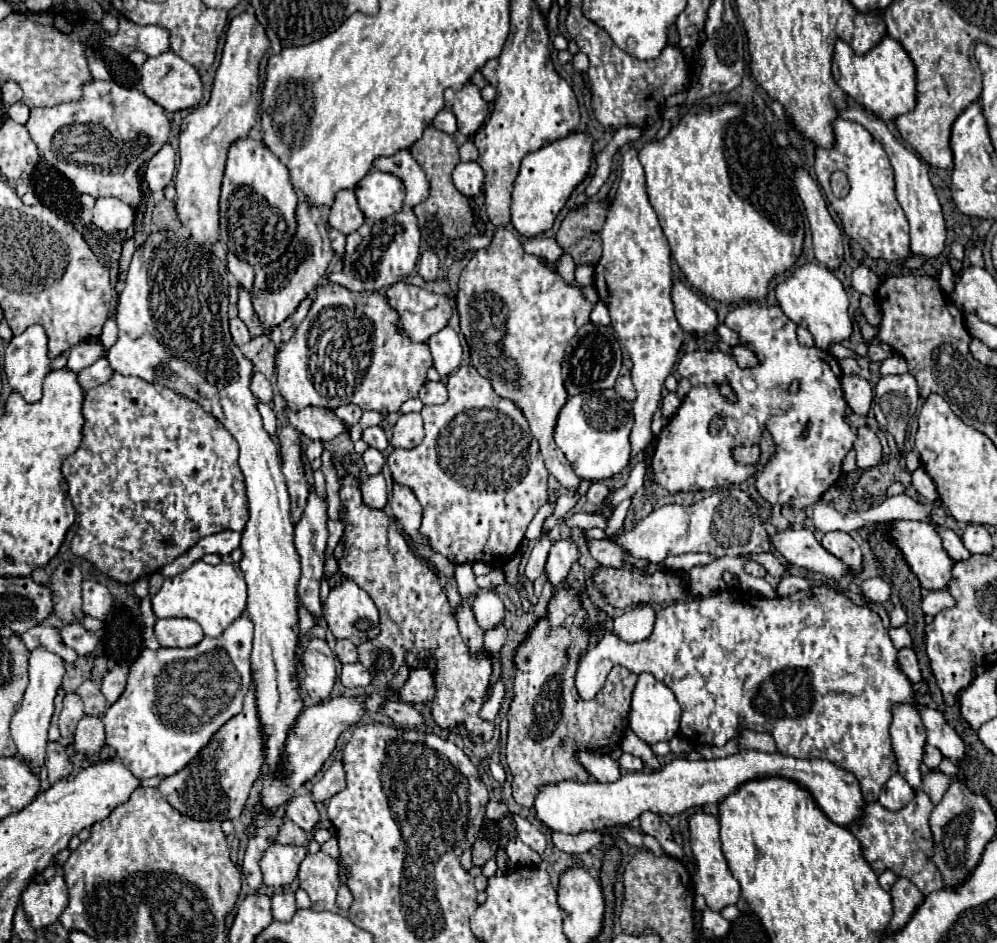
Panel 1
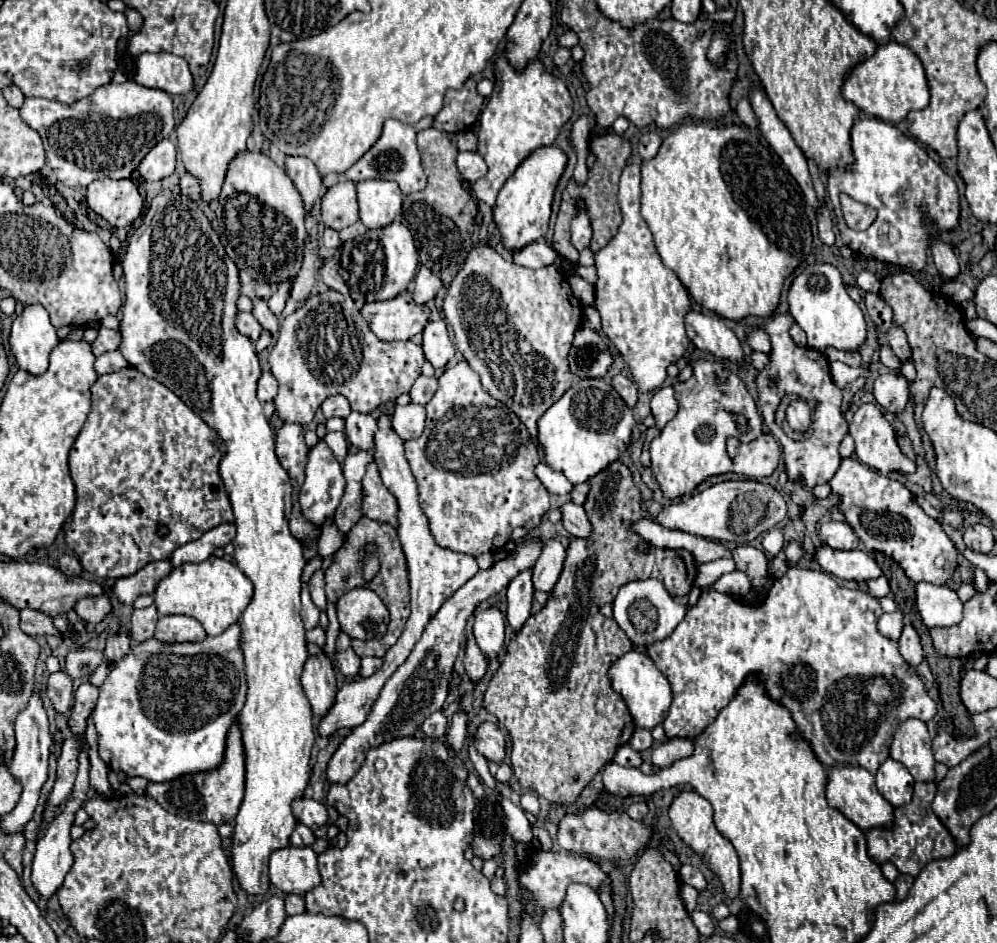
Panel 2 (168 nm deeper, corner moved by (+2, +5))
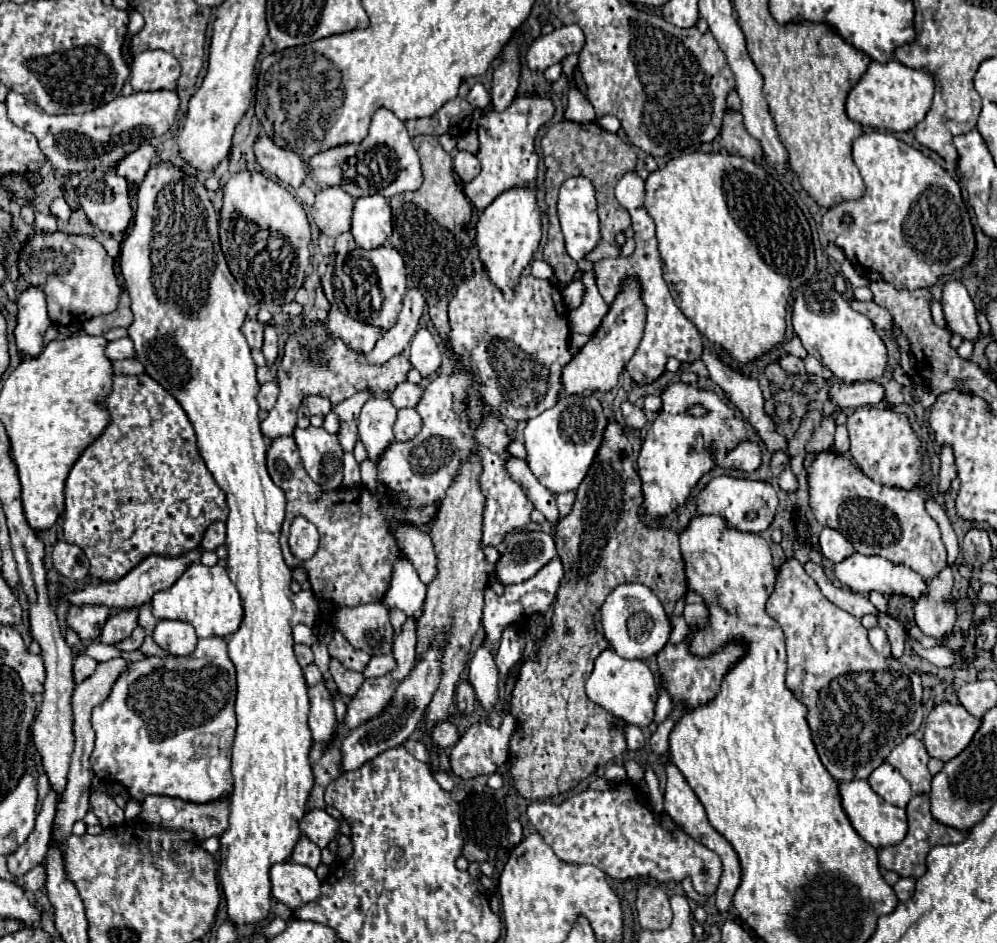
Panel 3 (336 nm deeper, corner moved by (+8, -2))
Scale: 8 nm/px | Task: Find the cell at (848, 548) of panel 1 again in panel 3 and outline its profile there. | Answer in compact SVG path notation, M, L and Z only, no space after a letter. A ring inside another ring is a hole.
M822 528L818 542L820 542L820 550L822 550L824 558L828 558L834 564L842 562L844 558L848 558L856 552L852 548L852 544L838 530L832 530L832 528Z

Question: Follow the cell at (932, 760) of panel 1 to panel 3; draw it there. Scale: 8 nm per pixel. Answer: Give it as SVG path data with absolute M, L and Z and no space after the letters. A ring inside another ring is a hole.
M948 700L934 706L924 722L924 744L930 756L944 762L958 756L972 740L980 720L972 718L962 704Z

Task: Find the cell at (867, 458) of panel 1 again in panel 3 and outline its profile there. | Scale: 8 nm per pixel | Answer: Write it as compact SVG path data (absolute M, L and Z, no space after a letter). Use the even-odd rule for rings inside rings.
M856 408L848 416L850 454L862 472L876 484L912 490L922 480L922 444L910 418L892 408Z

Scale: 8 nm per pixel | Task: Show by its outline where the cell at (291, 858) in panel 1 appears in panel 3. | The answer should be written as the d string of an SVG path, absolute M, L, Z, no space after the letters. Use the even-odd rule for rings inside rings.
M296 862L276 864L270 870L270 880L274 898L290 910L320 898L320 880L308 866L300 866Z

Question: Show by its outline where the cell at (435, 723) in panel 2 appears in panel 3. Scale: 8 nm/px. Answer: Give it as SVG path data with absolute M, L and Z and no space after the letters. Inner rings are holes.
M442 722L432 730L432 738L440 748L450 748L458 742L458 728L452 722Z

